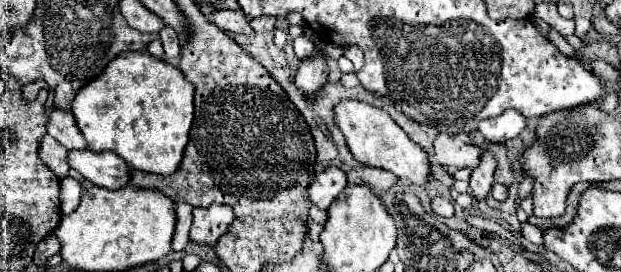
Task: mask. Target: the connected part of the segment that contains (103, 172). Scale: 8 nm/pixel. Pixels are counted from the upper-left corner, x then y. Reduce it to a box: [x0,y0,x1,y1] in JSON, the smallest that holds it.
[67,149,129,189]

